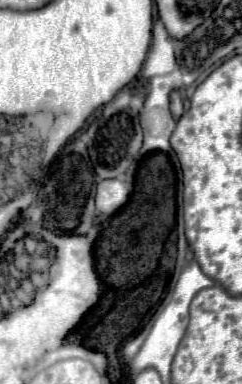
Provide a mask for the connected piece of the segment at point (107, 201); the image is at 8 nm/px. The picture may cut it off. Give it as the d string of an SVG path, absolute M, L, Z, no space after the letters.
M105 179L97 183L97 211L103 215L113 215L117 209L121 209L127 203L129 191L121 179Z

